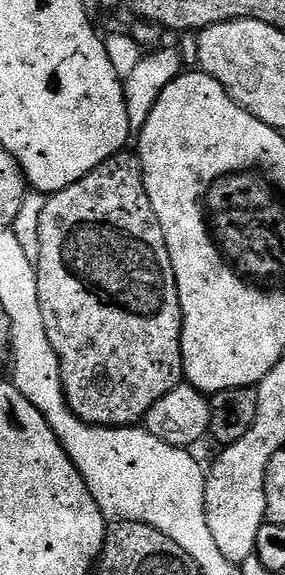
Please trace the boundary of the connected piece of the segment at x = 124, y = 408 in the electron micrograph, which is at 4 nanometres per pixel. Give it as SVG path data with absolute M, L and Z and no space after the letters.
M120 152L101 163L96 170L89 172L77 184L65 188L61 192L50 195L39 222L39 250L37 253L37 273L39 275L39 303L45 320L45 328L49 340L53 344L53 352L59 357L59 367L63 373L63 388L67 395L67 403L82 422L91 426L126 426L134 427L146 419L148 412L173 388L184 381L183 376L183 309L179 303L179 289L175 283L173 264L169 256L169 248L165 240L165 232L157 220L157 212L153 212L153 204L147 195L143 183L143 163L134 153Z

